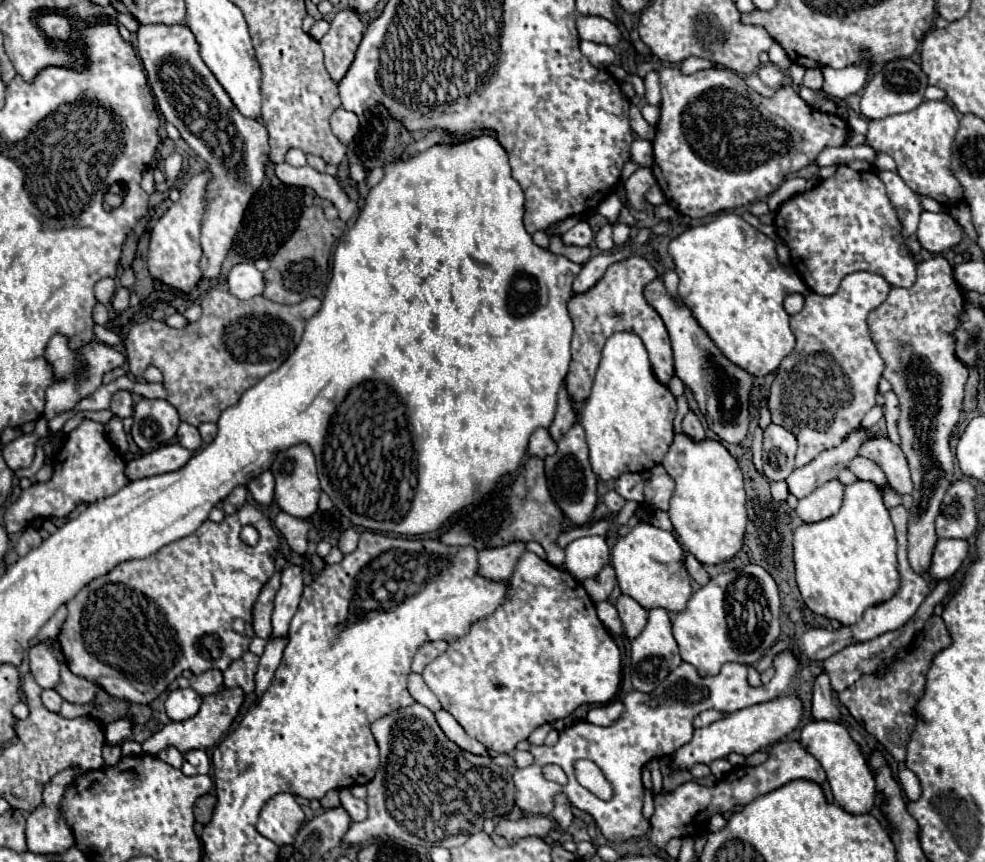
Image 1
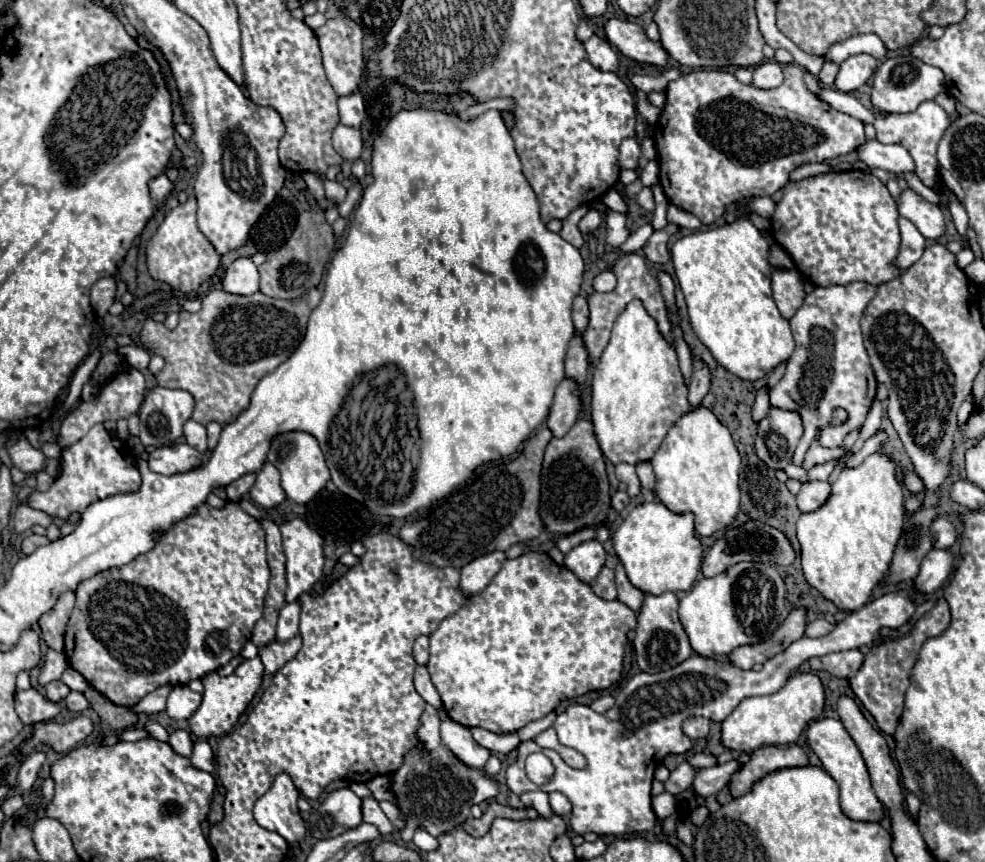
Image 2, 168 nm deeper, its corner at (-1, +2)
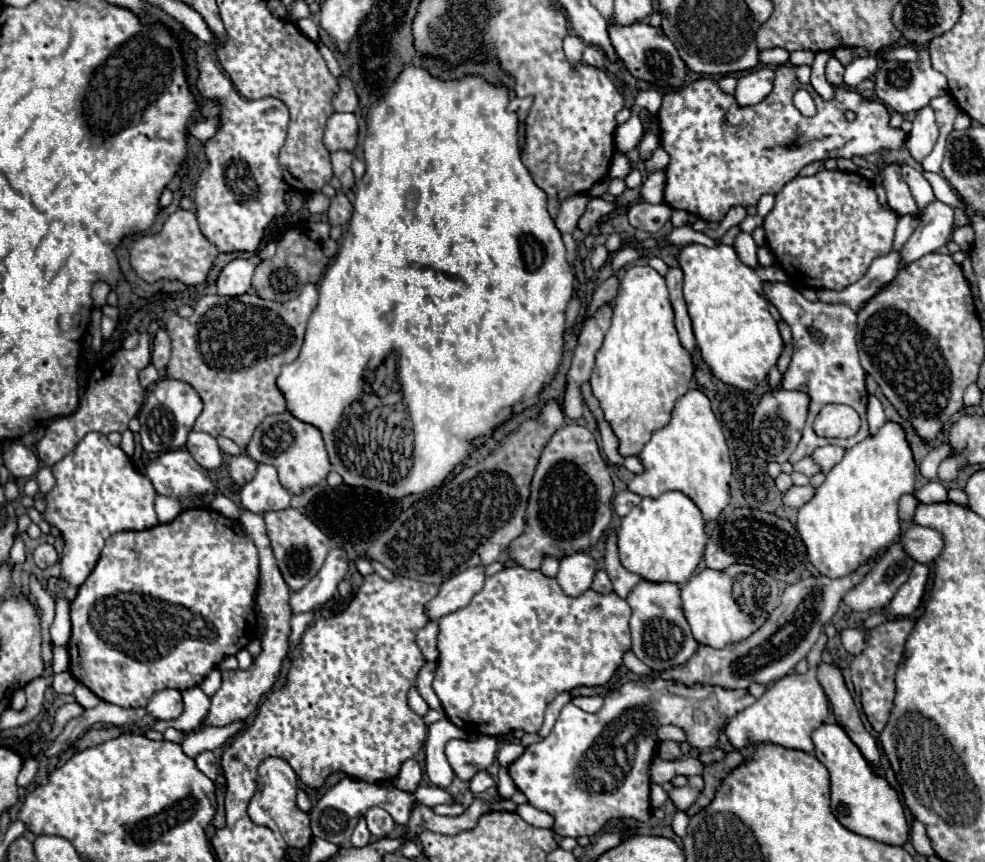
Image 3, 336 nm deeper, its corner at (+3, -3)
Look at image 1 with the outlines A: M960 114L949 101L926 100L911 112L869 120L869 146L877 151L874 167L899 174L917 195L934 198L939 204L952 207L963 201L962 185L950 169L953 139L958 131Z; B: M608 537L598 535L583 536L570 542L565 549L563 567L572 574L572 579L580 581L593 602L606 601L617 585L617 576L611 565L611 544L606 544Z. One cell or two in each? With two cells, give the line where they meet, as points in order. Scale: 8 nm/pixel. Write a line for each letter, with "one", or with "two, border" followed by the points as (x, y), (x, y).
A: two, border (877, 152), (887, 153), (894, 160), (898, 172)
B: two, border (610, 563), (608, 562), (594, 575), (587, 577), (582, 583)

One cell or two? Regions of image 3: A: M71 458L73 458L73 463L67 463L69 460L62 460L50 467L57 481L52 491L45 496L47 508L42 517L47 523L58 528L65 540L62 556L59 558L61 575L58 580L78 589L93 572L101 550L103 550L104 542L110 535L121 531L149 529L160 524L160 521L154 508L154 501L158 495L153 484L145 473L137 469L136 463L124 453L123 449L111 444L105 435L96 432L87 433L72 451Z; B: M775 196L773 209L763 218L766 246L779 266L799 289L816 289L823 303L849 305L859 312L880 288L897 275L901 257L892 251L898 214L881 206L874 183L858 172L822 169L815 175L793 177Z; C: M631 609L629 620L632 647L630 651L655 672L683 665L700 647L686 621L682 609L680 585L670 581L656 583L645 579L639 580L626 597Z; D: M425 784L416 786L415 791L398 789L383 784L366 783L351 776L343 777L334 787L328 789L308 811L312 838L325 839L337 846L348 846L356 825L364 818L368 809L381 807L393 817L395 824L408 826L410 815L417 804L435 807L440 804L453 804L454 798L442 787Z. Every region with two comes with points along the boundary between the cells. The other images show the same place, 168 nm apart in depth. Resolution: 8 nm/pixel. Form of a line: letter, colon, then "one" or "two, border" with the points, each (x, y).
A: one
B: two, border (892, 251), (876, 257), (859, 280), (839, 290), (831, 288), (819, 288), (817, 290)
C: one
D: one

